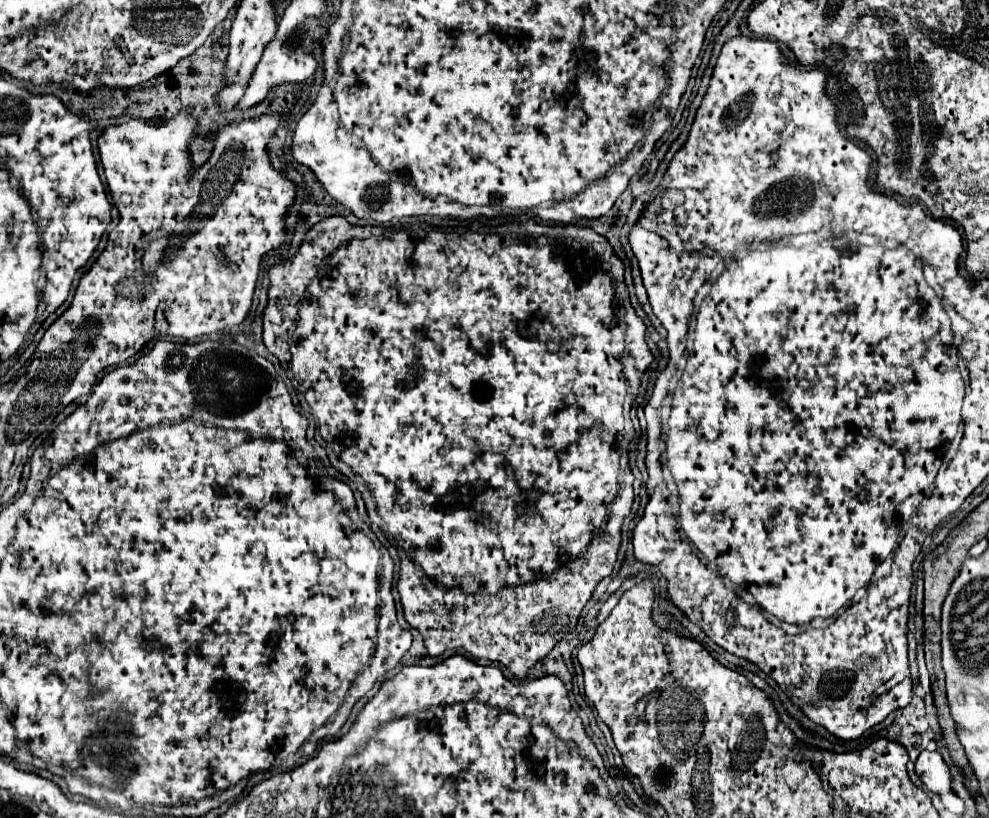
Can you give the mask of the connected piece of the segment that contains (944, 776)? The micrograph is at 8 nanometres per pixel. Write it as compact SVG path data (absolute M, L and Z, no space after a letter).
M923 750L915 762L915 772L929 792L933 794L951 792L951 772L939 752Z

